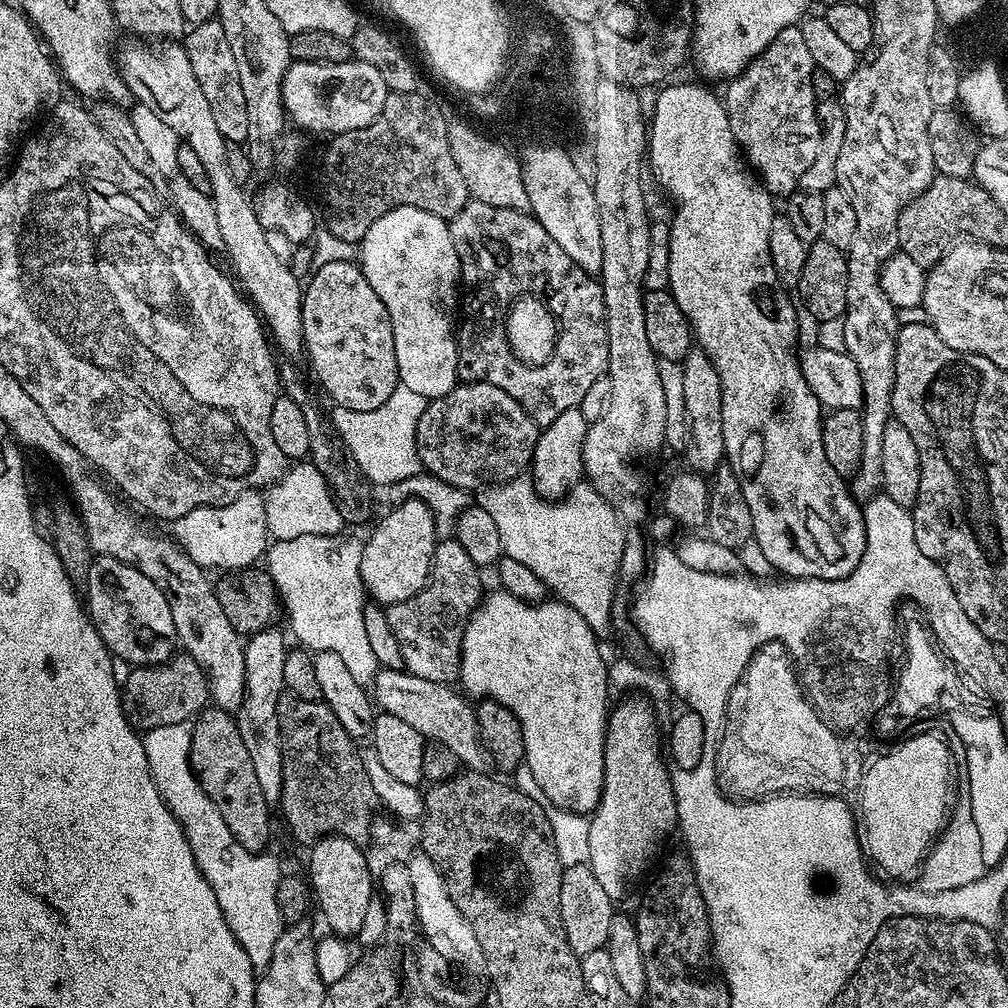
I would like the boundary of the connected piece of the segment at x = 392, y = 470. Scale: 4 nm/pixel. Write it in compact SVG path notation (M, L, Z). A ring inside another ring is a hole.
M399 383L394 394L390 394L390 398L382 402L382 406L369 412L355 412L349 408L333 407L330 424L334 432L336 427L336 432L344 439L353 462L360 467L359 475L369 485L389 486L422 472L416 449L416 435L418 418L422 418L427 408L428 399L425 396Z

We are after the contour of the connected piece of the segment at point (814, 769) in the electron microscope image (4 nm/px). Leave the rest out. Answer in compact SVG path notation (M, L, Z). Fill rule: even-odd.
M767 640L762 647L750 658L746 670L738 678L734 690L728 699L728 709L724 715L724 737L718 750L718 782L725 796L737 801L747 802L759 800L777 794L836 794L844 784L844 748L840 745L837 729L829 724L808 699L804 685L800 683L800 677L794 667L794 661L788 655L786 646L777 640Z

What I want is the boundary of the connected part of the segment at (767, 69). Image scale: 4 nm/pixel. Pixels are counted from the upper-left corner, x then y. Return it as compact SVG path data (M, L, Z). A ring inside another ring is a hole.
M793 26L782 30L758 58L754 58L739 76L727 81L728 93L723 93L724 109L730 118L730 130L741 153L749 165L758 173L758 179L767 192L773 197L784 198L797 191L800 179L805 170L810 170L810 162L814 162L814 154L818 154L820 145L820 120L816 117L818 97L812 85L812 69L810 49L806 47L804 29Z

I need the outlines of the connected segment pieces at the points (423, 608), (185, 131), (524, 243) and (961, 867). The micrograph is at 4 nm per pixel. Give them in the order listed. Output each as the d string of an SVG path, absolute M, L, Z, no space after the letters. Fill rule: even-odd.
M454 538L441 539L428 584L414 598L387 605L390 630L402 645L404 668L426 682L452 684L460 674L460 647L472 611L480 605L481 569Z
M136 38L129 41L129 44L119 45L118 67L131 99L136 100L137 105L154 110L154 114L158 114L158 118L162 118L162 122L166 122L166 126L170 126L174 134L181 136L183 143L188 144L198 158L202 158L210 178L210 195L214 210L218 213L218 227L222 229L223 251L228 252L232 259L231 271L239 287L250 297L256 312L270 331L275 347L280 347L284 352L303 353L302 280L291 272L293 269L288 264L272 253L262 222L258 222L253 197L247 196L244 193L245 185L238 183L234 174L230 174L229 145L218 130L218 122L214 122L214 110L210 110L210 102L206 102L206 94L202 94L202 86L198 86L194 66L190 66L183 43L155 44Z
M469 199L468 204L462 206L462 210L458 210L458 214L450 221L448 229L454 242L454 250L458 254L463 287L468 287L462 292L462 319L459 321L456 337L460 359L459 379L482 384L482 378L486 376L486 384L494 380L498 382L498 390L502 390L499 384L506 384L510 380L510 374L504 374L506 346L500 346L496 350L498 362L496 356L486 356L486 328L498 328L498 338L508 324L522 324L518 322L518 318L514 318L516 314L540 314L540 302L550 302L552 308L560 314L564 330L552 332L550 352L544 360L540 360L538 366L554 362L556 354L560 352L562 360L574 360L576 380L570 384L572 388L568 386L568 394L564 394L566 388L562 388L562 398L556 400L554 406L538 404L532 421L537 426L543 426L554 422L558 414L571 408L579 408L582 398L586 398L586 390L594 386L597 378L605 375L608 367L604 289L601 288L599 279L572 261L570 254L566 254L566 250L562 250L562 246L558 246L558 242L554 242L554 238L550 238L550 234L542 230L535 216L527 211L486 206L486 202Z
M960 789L960 815L951 819L948 825L942 828L936 839L936 844L927 851L922 860L916 881L920 891L928 895L936 895L946 890L960 889L980 878L995 867L992 862L984 860L984 845L980 840L977 826L971 814L971 796L967 789Z

